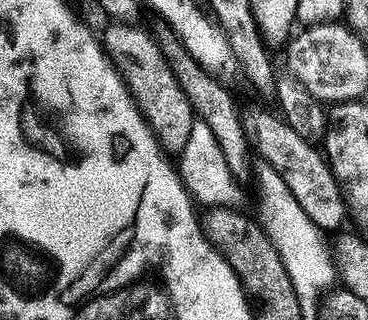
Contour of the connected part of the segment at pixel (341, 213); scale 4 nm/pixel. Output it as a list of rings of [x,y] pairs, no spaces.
[[[242,107],[240,113],[245,138],[251,142],[252,151],[254,148],[261,155],[269,172],[279,173],[283,182],[287,182],[287,190],[295,194],[295,202],[303,206],[303,214],[307,214],[307,218],[322,230],[340,229],[344,225],[341,223],[347,220],[347,205],[341,194],[341,184],[335,178],[324,151],[314,141],[304,140],[276,111]]]

